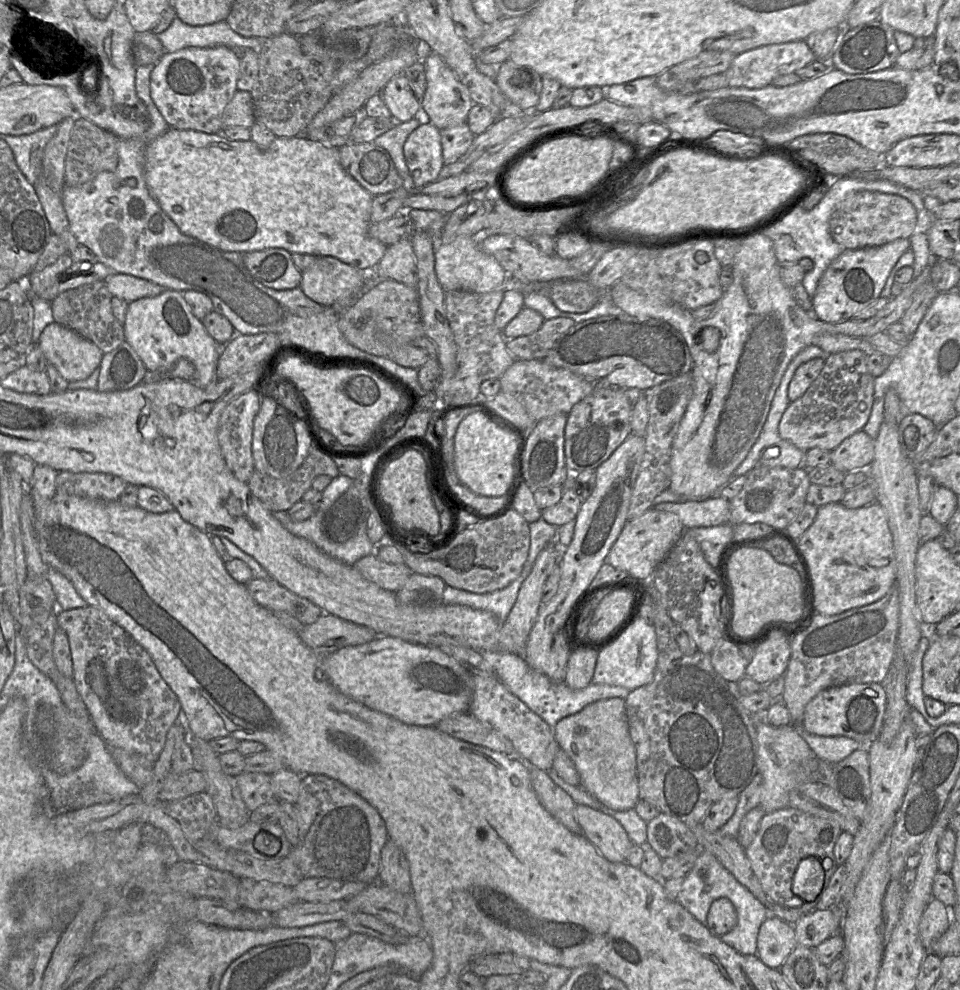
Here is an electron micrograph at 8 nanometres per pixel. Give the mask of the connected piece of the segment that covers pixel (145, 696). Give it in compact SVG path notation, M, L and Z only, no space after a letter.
M87 605L56 615L57 626L65 631L72 658L73 680L85 703L94 730L110 747L117 747L156 761L161 754L171 726L181 716L181 705L171 688L163 680L148 652L121 626L101 610Z

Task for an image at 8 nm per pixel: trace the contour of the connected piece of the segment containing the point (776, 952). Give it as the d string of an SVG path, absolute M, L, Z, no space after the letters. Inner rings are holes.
M770 914L759 929L756 955L766 966L780 971L797 945L793 925Z

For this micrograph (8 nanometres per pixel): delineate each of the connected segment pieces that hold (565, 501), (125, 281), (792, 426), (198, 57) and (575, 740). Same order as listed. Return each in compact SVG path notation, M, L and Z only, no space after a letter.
M574 474L570 476L562 485L563 494L561 500L554 506L541 510L541 517L549 524L560 527L572 520L581 507L581 500L576 493L576 483Z
M115 273L104 281L113 297L127 303L141 298L155 297L166 290L165 287L153 282L127 274Z
M854 349L835 354L829 354L824 360L824 366L818 377L812 382L806 392L784 411L778 425L781 439L787 440L797 448L807 451L811 448L821 448L832 451L843 440L850 437L867 423L874 401L874 379L867 367L867 355L860 349Z
M223 45L164 53L151 72L151 98L171 128L219 133L224 109L237 90L239 69L238 50Z
M600 700L565 717L553 728L555 740L569 756L580 776L581 786L611 811L634 809L639 801L636 751L629 733L625 701Z

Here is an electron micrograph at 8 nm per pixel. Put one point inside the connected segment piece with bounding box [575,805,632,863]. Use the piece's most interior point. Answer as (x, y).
(611, 840)

